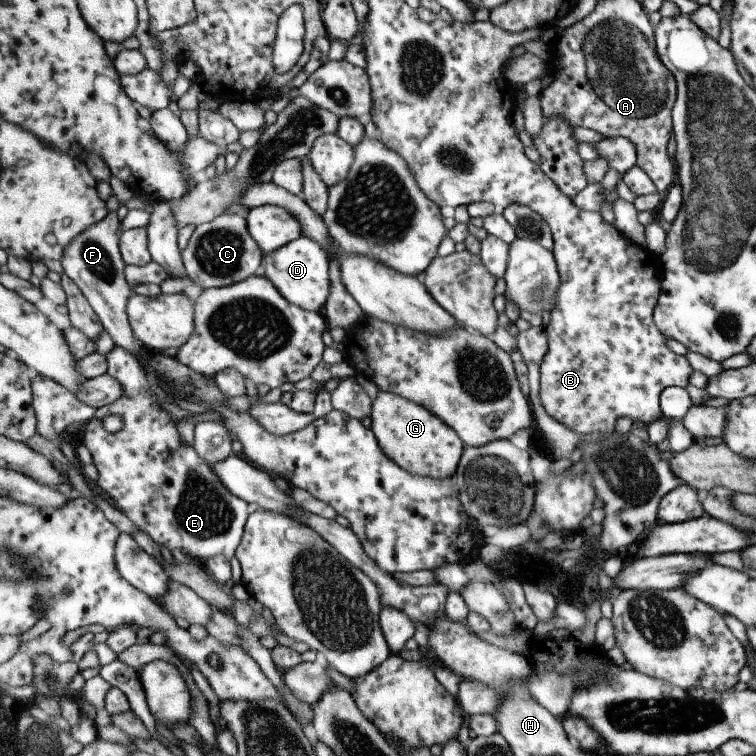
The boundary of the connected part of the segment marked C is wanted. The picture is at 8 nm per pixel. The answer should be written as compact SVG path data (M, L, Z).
M222 214L213 222L196 227L189 246L182 249L185 268L191 280L205 289L228 287L256 276L264 252L249 232L246 218L239 214Z

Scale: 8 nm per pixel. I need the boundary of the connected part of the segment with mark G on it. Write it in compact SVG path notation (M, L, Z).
M379 390L370 422L383 452L401 468L415 475L441 480L456 476L466 444L454 428L430 409L394 392Z

